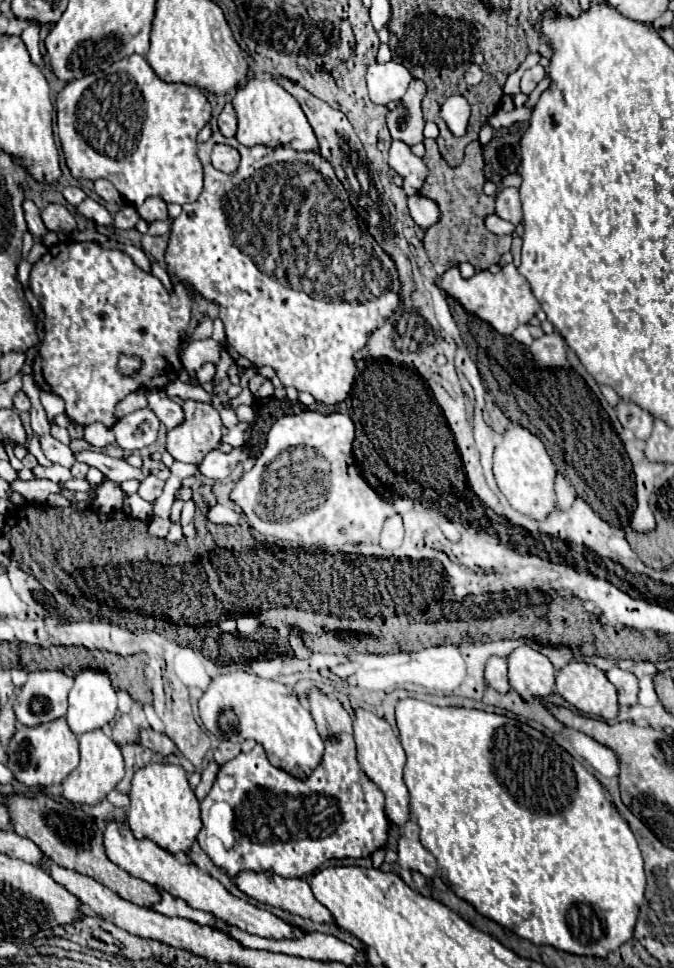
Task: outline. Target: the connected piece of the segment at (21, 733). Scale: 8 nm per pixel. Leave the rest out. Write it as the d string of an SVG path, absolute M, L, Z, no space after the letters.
M59 717L55 721L25 727L21 725L9 743L9 767L15 773L17 781L25 785L55 785L63 783L63 779L77 767L79 763L79 741L77 735L69 729L67 719Z

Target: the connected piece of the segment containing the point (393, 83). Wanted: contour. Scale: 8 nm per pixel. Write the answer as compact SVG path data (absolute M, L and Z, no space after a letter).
M397 61L373 63L367 69L367 89L369 97L377 105L387 105L399 101L411 83L411 73Z

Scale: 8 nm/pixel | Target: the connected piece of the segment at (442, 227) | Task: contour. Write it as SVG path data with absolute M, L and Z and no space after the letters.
M425 139L425 157L423 157L429 175L423 183L423 195L433 199L441 209L441 219L435 223L435 227L429 227L425 231L425 251L429 259L437 265L447 265L449 261L459 263L467 261L475 267L475 271L485 271L491 265L499 261L503 253L511 249L511 237L497 237L485 227L485 217L493 215L495 211L495 199L487 197L483 193L485 175L483 175L483 155L481 155L481 143L473 141L467 145L465 159L459 167L449 167L447 161L441 157L437 141Z

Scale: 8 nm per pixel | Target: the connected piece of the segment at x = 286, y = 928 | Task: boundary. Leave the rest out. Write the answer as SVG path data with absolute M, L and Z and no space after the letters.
M107 821L105 831L103 831L103 847L105 847L105 855L119 865L121 869L125 869L127 873L145 879L147 883L155 885L155 887L163 887L167 893L185 899L191 907L201 909L201 911L209 911L215 917L237 925L239 929L251 933L251 935L259 935L259 937L269 937L269 939L283 939L283 937L295 937L295 929L285 923L283 919L275 917L273 913L259 909L247 901L237 899L235 895L231 895L217 879L209 877L203 869L199 869L193 863L185 863L179 861L177 855L161 849L157 843L153 843L151 839L137 839L129 825L125 821Z

